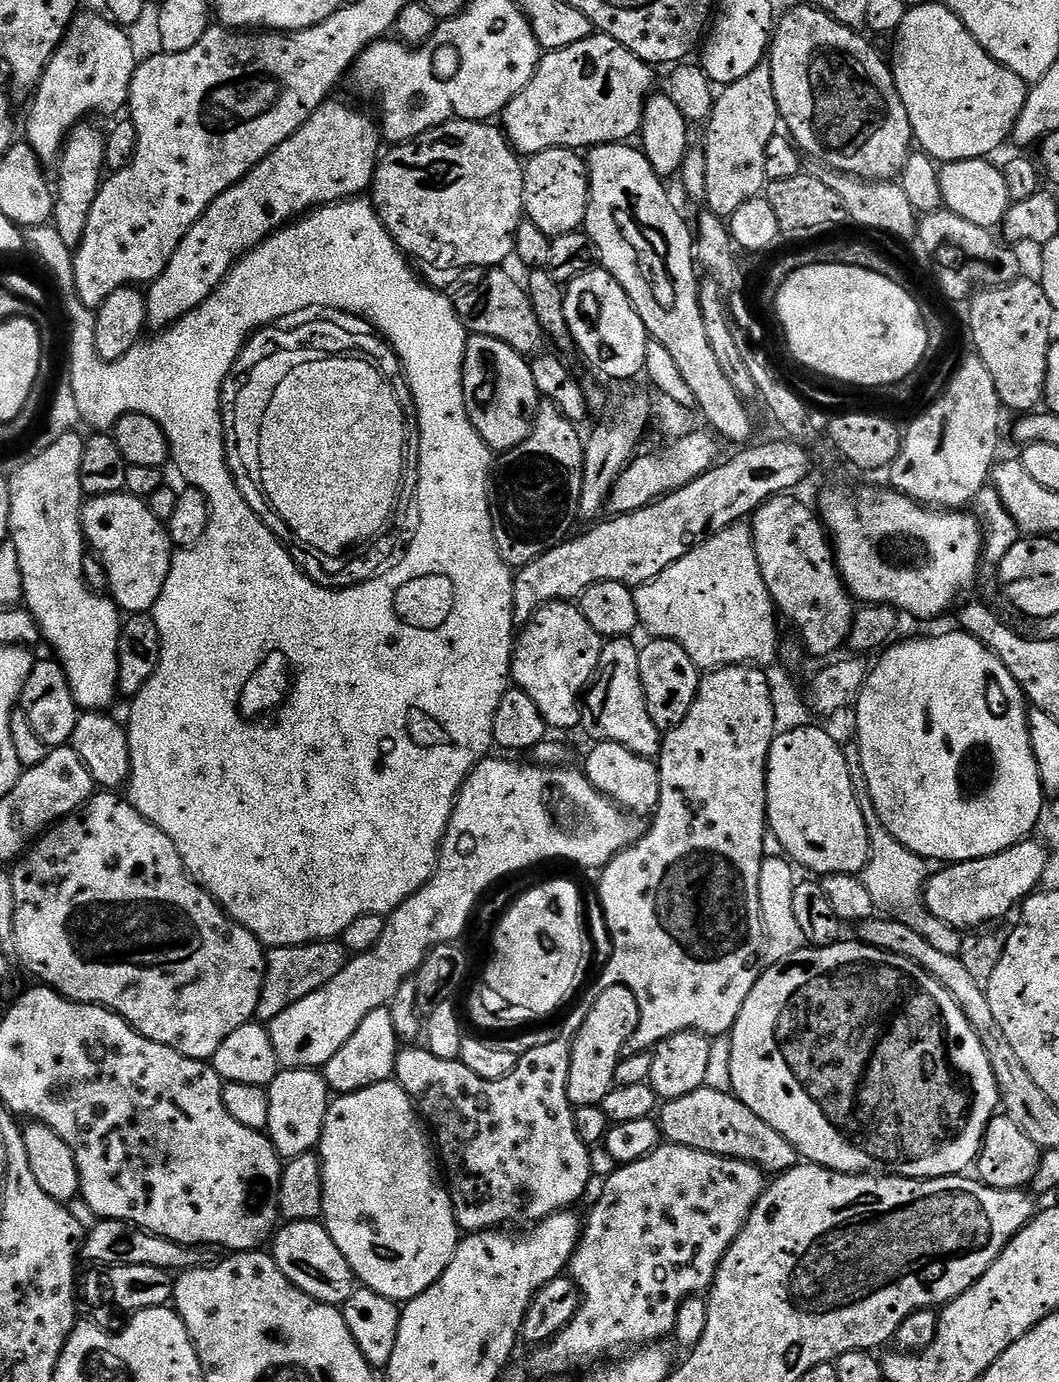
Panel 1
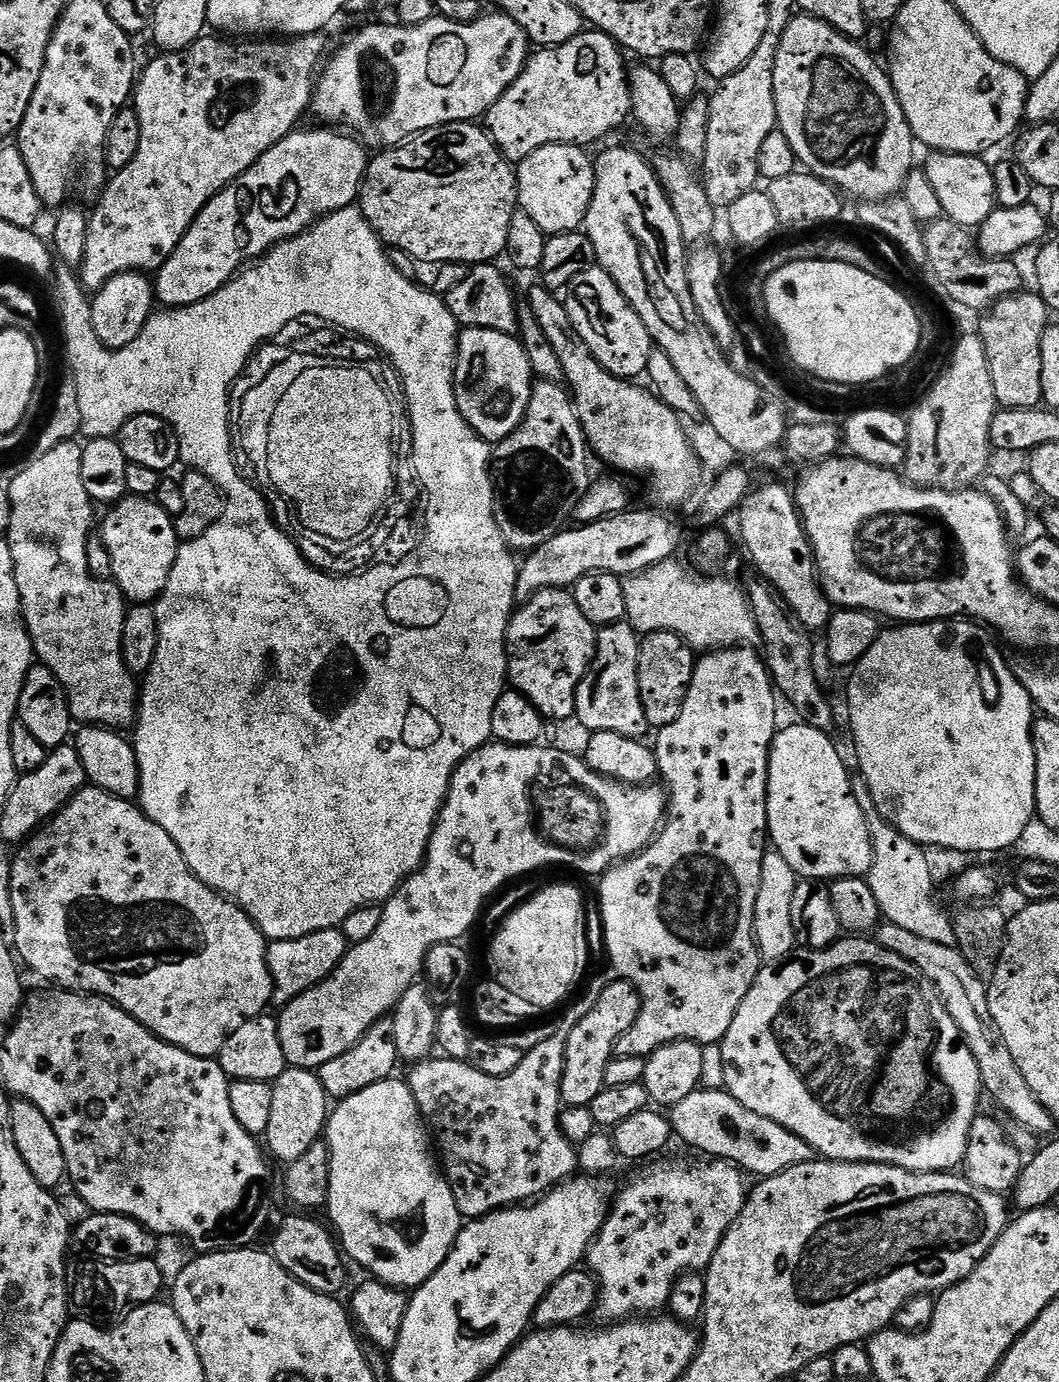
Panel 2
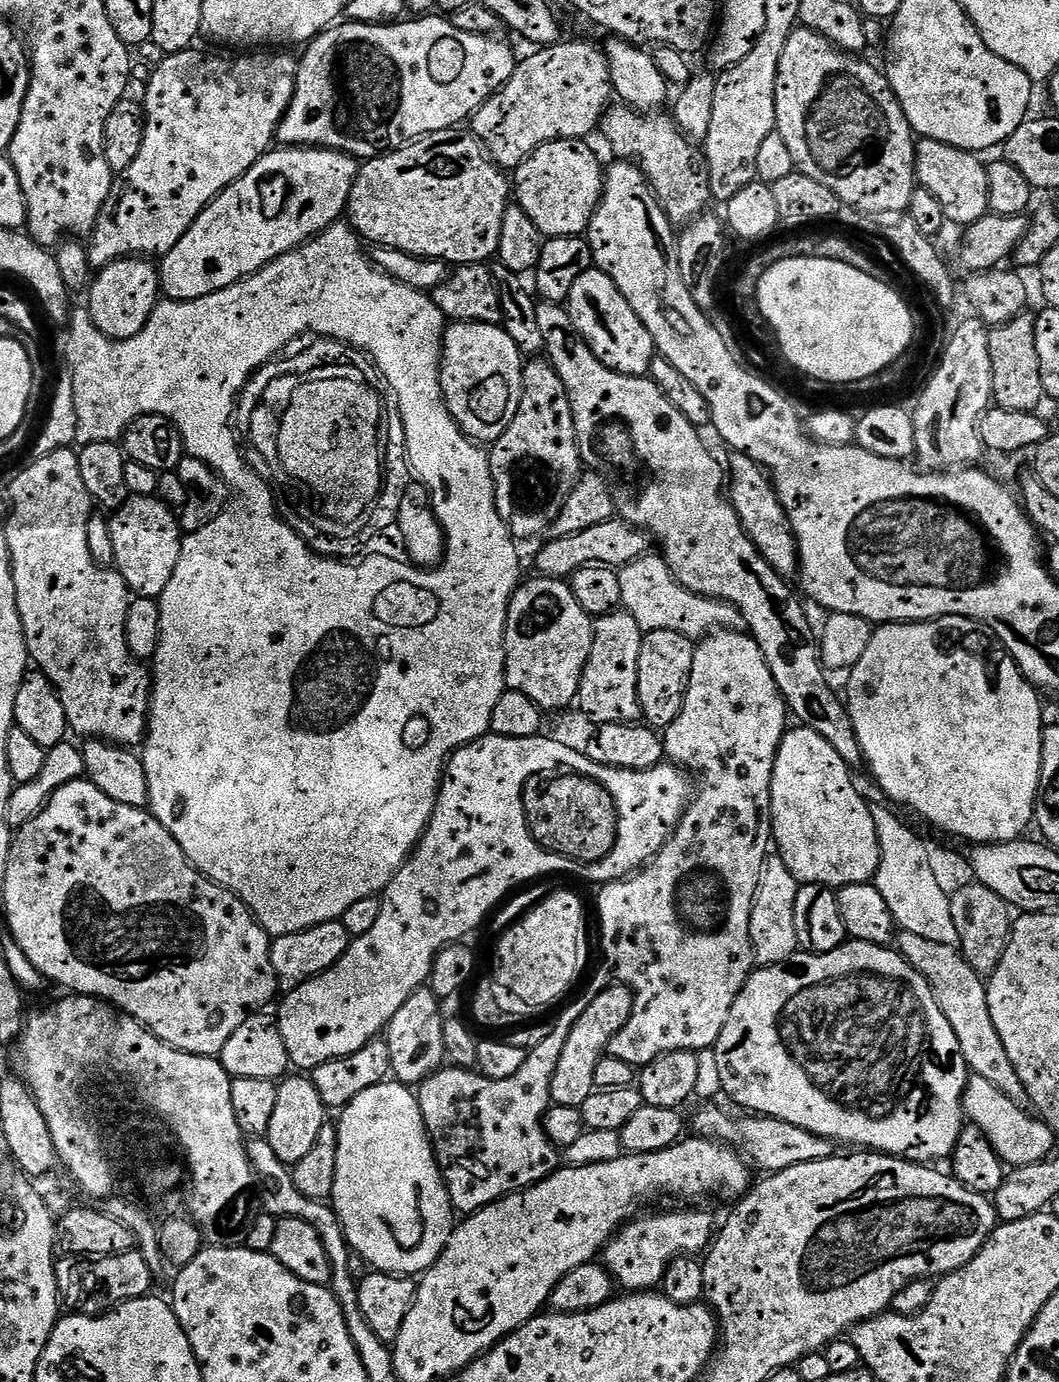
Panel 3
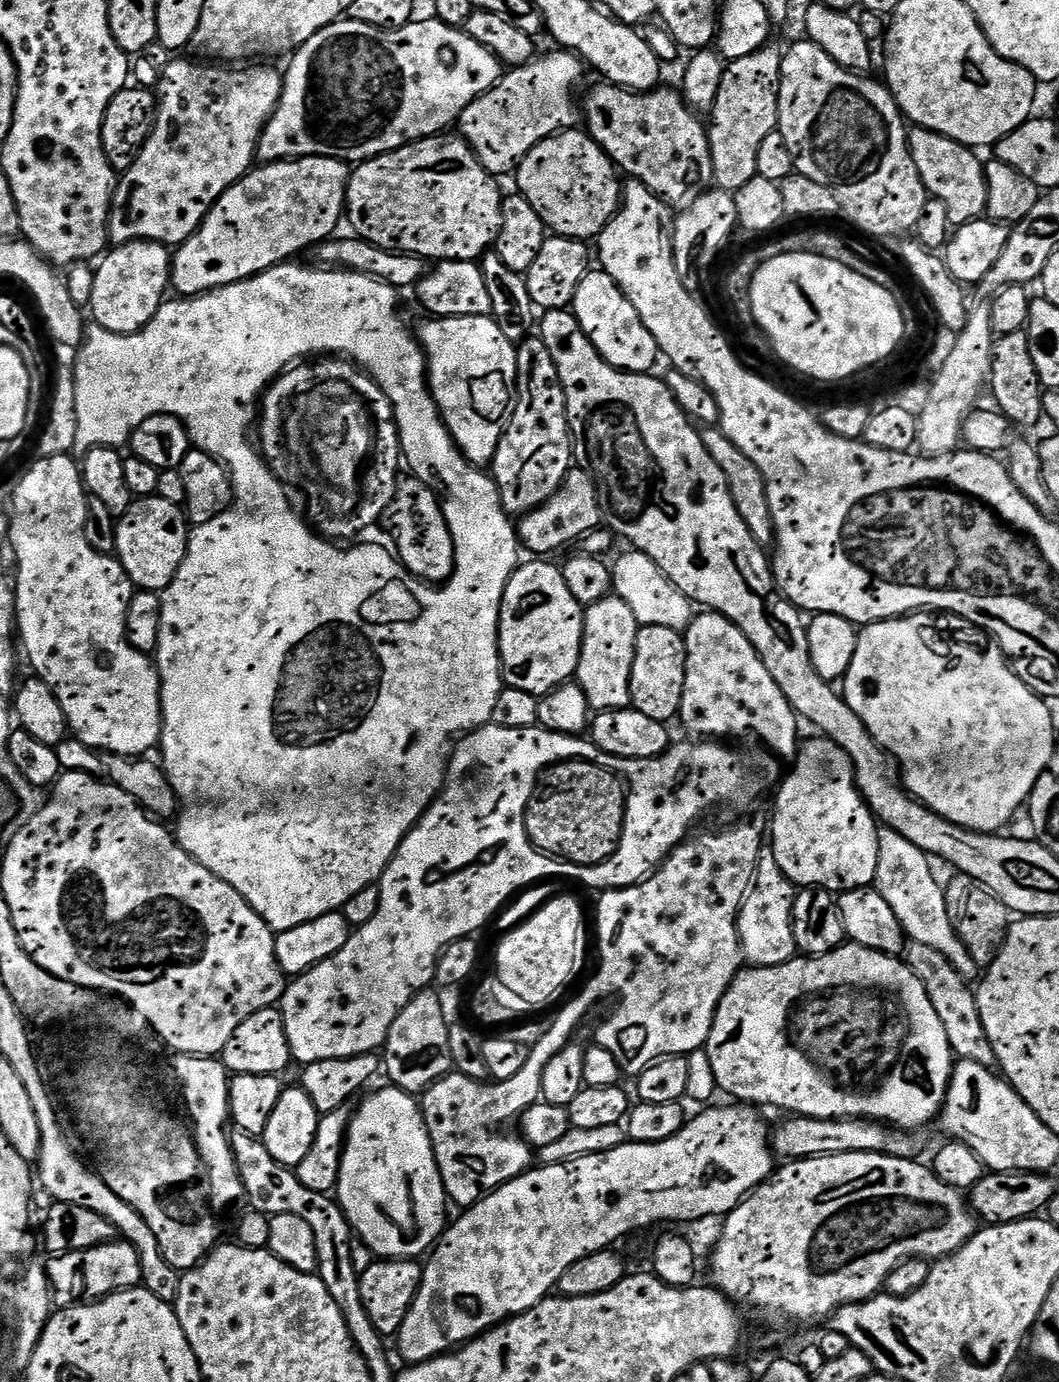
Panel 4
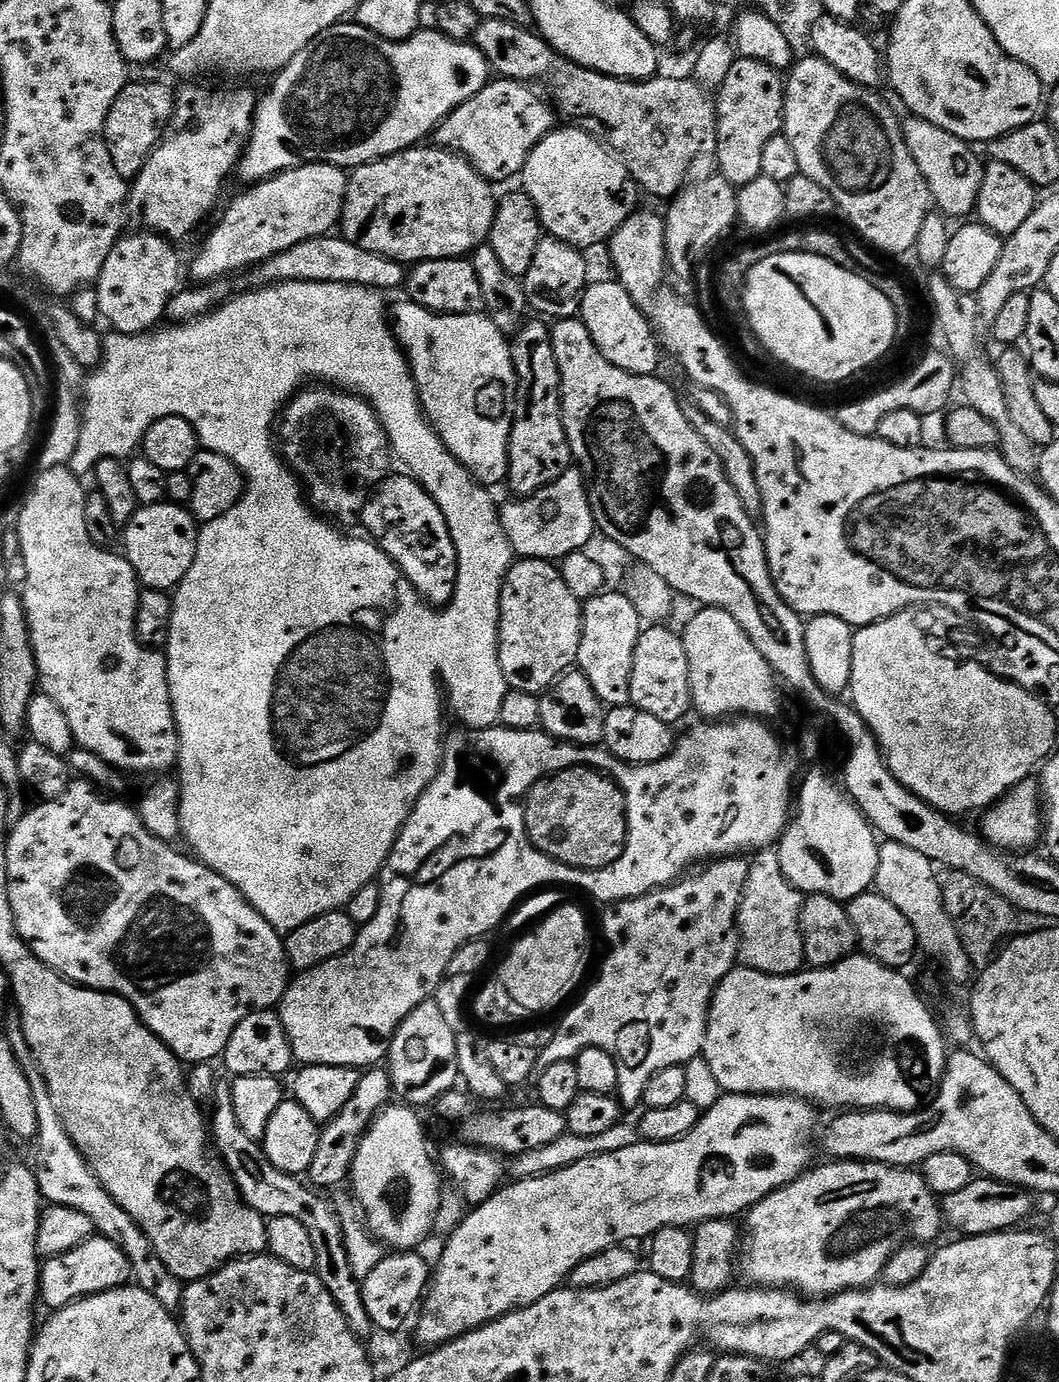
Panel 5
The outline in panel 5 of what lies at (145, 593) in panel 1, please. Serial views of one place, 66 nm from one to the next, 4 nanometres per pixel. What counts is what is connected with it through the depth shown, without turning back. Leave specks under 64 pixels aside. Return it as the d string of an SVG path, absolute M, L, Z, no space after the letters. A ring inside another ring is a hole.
M165 502L145 504L137 508L130 522L123 525L123 555L134 566L136 579L144 588L157 588L159 592L175 589L190 570L196 553L198 521L187 507Z

